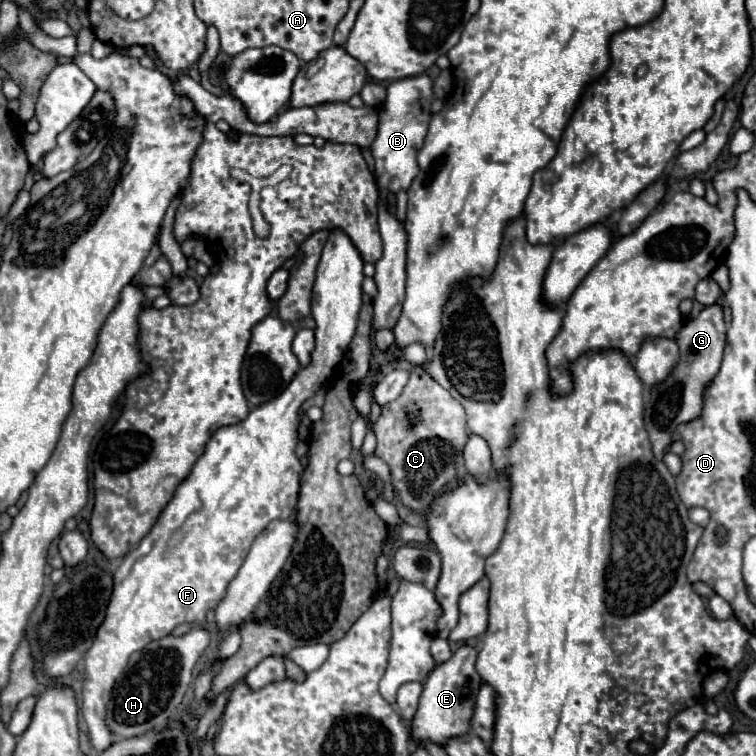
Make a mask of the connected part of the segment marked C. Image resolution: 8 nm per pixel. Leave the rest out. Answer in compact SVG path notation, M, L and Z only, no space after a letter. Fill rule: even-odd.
M411 366L411 376L403 394L381 408L375 432L377 430L375 454L389 464L401 502L415 512L425 512L439 492L457 486L467 474L463 466L463 446L469 436L465 410L423 370L423 366ZM411 410L419 412L419 420L413 428L407 426L405 416Z

